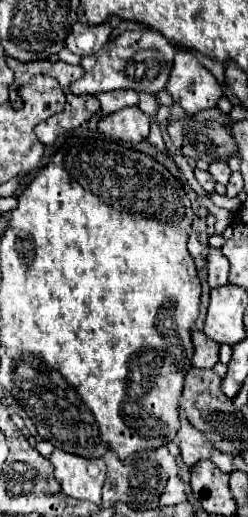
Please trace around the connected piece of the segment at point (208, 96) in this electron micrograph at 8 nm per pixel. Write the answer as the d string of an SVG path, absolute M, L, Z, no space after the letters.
M175 54L175 64L165 90L175 102L181 104L187 114L215 108L223 96L215 76L205 66L201 66L193 54Z

